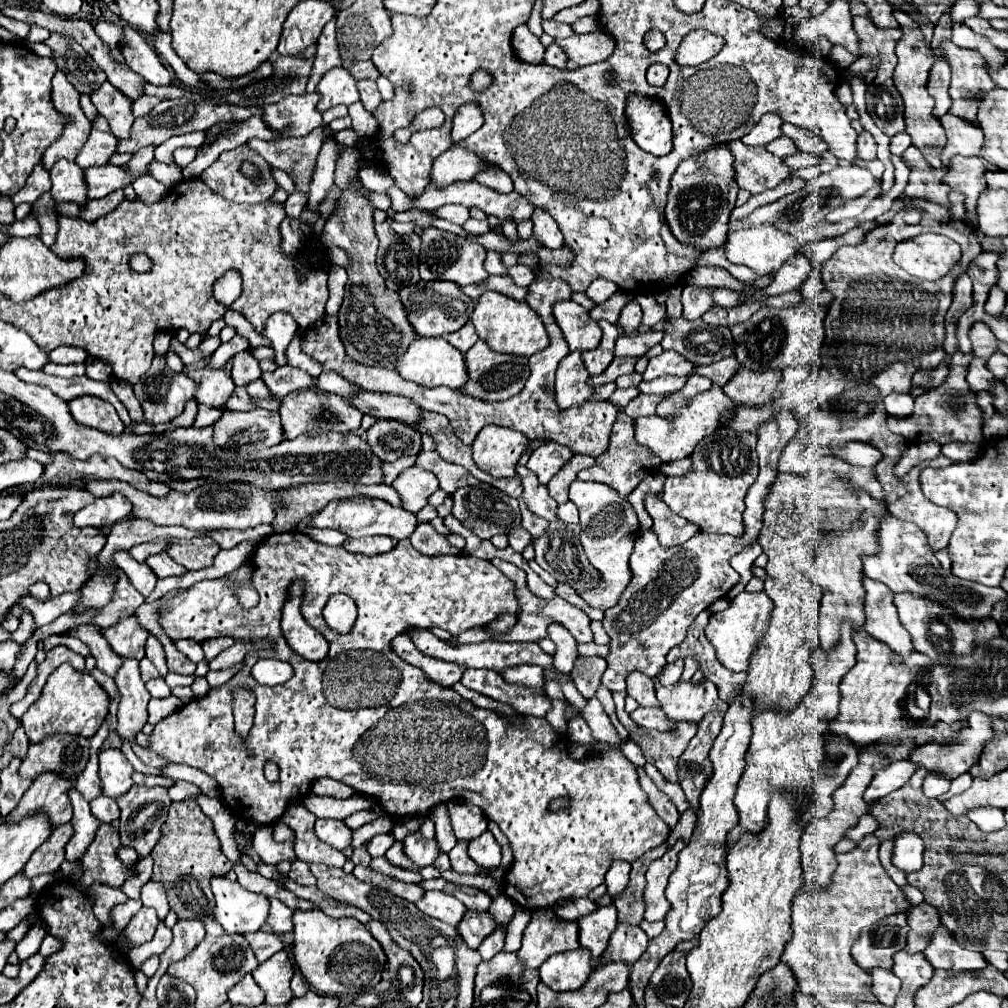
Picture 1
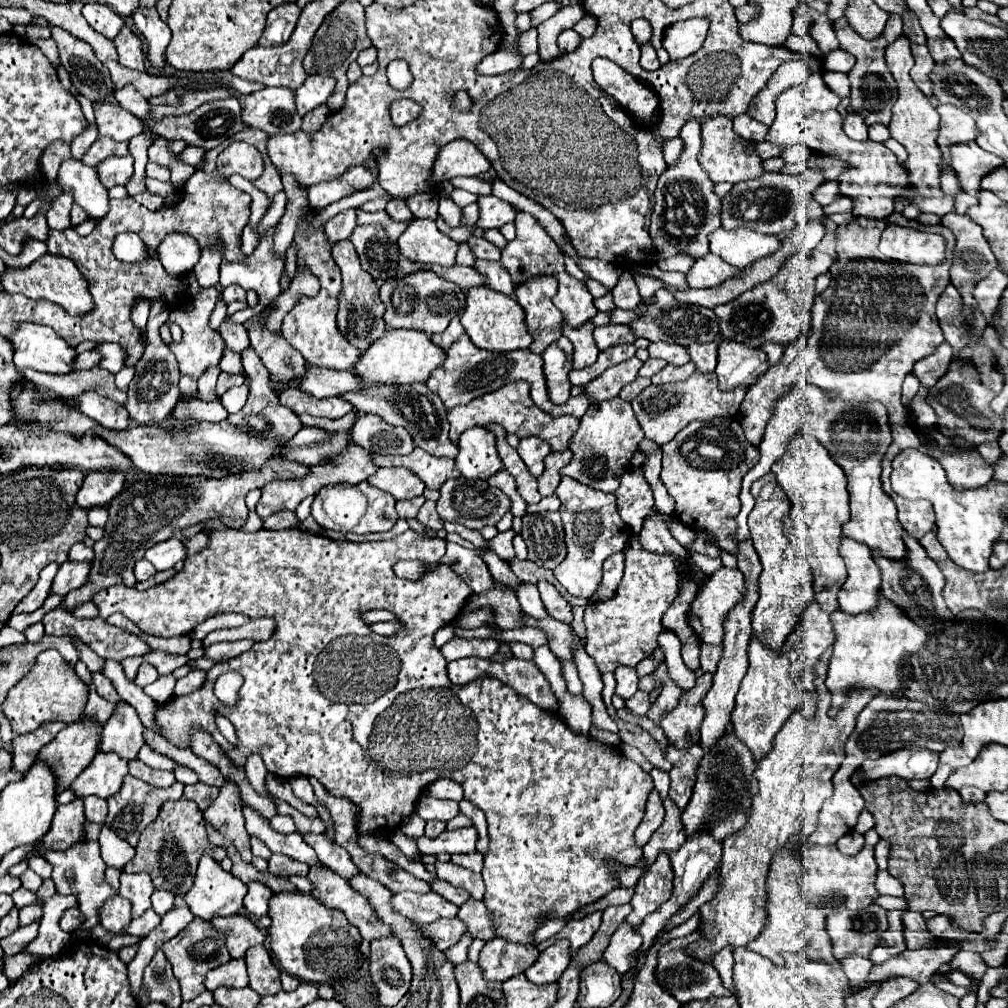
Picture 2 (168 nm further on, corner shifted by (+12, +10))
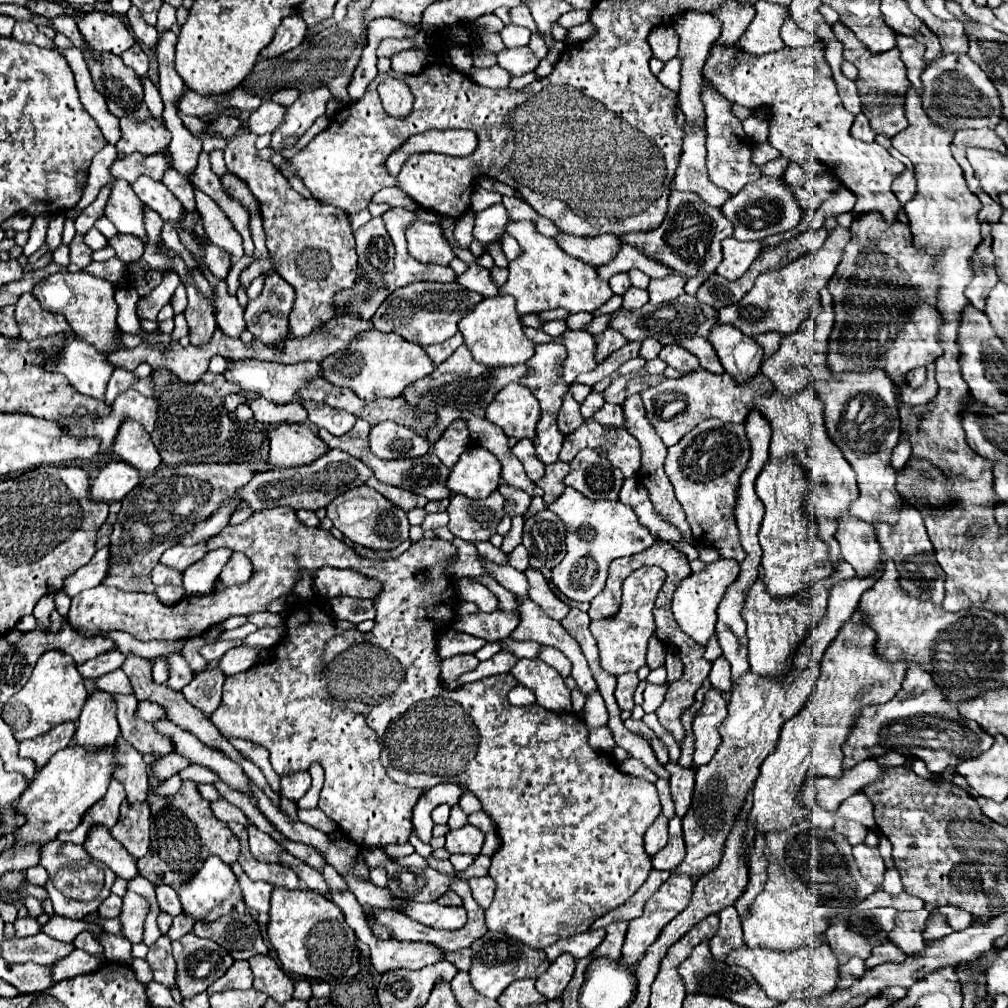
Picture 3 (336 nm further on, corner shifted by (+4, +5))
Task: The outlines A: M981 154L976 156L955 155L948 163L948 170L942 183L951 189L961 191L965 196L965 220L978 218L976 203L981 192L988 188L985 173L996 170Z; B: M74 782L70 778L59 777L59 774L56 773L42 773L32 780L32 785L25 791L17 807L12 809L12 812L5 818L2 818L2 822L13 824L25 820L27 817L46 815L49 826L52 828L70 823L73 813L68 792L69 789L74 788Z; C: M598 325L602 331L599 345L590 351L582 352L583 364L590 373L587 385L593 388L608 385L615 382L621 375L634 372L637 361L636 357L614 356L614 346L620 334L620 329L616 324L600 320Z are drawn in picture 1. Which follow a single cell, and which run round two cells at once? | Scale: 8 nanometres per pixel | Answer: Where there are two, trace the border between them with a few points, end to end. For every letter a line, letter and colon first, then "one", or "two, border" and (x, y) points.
A: one
B: one
C: two, border (614, 356), (599, 374), (590, 376)

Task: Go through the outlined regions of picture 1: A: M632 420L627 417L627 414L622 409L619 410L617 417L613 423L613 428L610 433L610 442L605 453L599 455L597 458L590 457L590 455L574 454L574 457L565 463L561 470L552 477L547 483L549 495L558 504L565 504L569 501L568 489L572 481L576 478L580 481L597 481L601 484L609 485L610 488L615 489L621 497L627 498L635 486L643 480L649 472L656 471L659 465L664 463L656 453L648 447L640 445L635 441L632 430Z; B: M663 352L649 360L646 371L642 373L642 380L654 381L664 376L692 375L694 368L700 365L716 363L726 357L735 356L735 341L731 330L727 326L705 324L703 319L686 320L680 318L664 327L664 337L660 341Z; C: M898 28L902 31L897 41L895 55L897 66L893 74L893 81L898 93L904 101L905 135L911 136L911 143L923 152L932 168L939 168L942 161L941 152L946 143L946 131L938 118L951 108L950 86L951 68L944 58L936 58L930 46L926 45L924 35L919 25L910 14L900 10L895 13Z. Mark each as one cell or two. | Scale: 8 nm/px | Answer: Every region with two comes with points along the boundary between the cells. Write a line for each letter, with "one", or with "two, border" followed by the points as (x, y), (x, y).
A: two, border (595, 458), (590, 466), (583, 468), (576, 475), (577, 477)
B: two, border (664, 350), (672, 349), (679, 352), (694, 367)
C: two, border (936, 58), (928, 72), (926, 90), (934, 101), (932, 113), (938, 117)

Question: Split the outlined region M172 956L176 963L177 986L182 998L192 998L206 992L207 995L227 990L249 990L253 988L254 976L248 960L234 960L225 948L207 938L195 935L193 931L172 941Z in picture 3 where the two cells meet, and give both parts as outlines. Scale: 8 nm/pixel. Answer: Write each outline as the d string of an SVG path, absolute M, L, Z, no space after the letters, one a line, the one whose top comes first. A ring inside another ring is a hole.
M193 931L182 936L180 940L172 941L172 956L176 963L177 986L182 998L192 998L206 992L207 988L225 974L235 960L225 948L207 938L195 935Z
M235 960L225 974L207 988L206 994L210 997L212 994L232 989L249 990L253 988L253 983L254 976L251 973L249 961Z

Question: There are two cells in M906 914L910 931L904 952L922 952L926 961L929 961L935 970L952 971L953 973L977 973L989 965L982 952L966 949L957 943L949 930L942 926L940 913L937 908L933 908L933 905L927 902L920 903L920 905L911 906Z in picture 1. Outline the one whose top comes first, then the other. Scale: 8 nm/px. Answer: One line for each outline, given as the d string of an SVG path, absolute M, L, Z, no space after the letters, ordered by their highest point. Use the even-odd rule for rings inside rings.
M924 902L911 906L906 914L910 931L904 952L923 952L935 930L942 927L940 913L933 905Z
M944 926L935 930L929 946L926 946L922 953L935 970L977 973L989 965L982 952L961 947Z

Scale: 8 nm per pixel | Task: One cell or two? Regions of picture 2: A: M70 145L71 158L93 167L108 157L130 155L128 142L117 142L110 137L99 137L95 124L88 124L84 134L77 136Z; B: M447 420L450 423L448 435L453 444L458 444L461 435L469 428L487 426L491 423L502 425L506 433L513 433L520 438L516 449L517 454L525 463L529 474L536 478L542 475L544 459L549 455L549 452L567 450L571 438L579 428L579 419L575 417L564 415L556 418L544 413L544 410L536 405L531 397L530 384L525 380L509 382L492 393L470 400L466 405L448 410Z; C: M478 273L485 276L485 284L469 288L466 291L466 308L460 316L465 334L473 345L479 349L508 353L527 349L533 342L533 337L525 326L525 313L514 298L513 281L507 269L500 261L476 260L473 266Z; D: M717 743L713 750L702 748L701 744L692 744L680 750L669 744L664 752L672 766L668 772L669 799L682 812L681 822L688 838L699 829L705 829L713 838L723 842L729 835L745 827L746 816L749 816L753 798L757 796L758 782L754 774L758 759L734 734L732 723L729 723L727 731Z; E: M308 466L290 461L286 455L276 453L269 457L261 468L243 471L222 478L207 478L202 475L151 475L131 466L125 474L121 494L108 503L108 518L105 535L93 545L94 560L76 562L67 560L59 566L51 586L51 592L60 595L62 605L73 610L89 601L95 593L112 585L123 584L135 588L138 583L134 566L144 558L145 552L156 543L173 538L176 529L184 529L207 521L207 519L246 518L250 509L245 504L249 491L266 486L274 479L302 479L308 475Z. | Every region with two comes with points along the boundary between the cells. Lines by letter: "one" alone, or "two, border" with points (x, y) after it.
A: two, border (98, 136), (81, 157), (82, 160)
B: two, border (520, 439), (531, 435), (536, 436), (548, 445), (550, 451)
C: two, border (483, 286), (498, 292), (513, 296)
D: two, border (704, 748), (703, 754), (696, 764), (692, 792), (682, 812)
E: two, border (92, 562), (84, 583), (70, 590), (63, 597)

